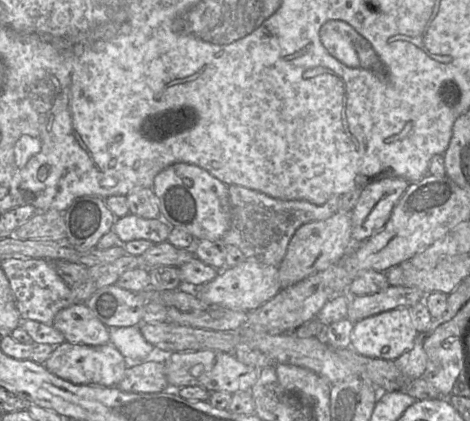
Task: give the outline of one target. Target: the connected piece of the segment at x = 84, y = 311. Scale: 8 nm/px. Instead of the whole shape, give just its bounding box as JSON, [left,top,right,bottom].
[52,303,109,346]

